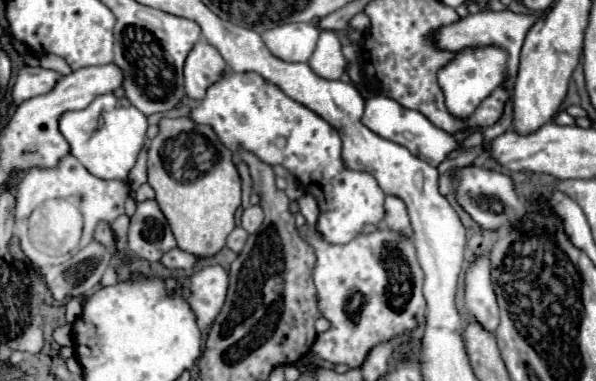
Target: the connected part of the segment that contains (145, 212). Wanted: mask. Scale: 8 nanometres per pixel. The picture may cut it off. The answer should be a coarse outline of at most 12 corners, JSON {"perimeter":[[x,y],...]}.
{"perimeter":[[156,201],[138,203],[128,247],[148,261],[176,247]]}

